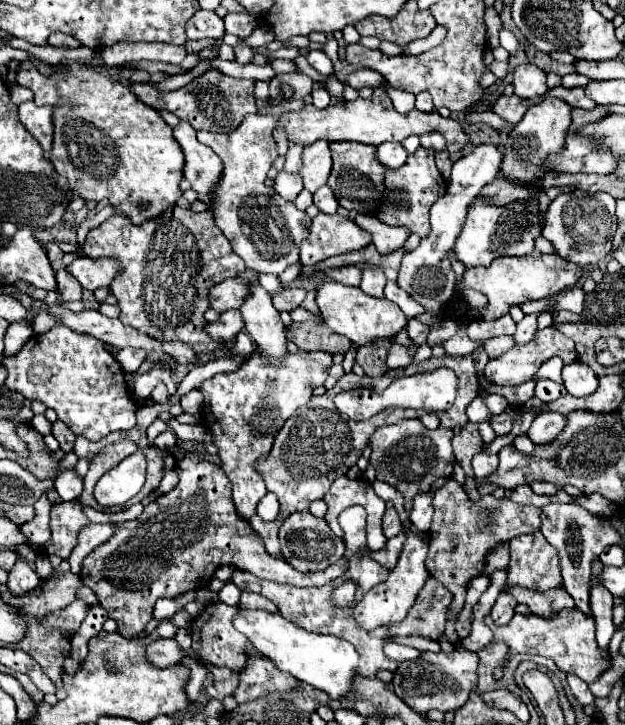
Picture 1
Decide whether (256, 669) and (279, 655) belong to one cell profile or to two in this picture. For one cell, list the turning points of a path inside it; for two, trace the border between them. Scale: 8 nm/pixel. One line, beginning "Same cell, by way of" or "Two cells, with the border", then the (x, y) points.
Two cells, with the border (263, 656), (270, 659), (274, 663), (275, 668), (279, 669), (279, 672), (289, 674), (289, 676), (297, 678), (299, 682)

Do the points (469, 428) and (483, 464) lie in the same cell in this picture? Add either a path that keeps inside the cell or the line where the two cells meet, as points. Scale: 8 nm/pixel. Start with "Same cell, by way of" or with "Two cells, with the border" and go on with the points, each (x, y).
Two cells, with the border (474, 457), (478, 453), (481, 453), (485, 450)

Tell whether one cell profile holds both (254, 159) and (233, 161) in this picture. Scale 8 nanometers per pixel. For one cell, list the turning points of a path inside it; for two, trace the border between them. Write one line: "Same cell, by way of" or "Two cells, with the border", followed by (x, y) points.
Same cell, by way of (244, 155)

